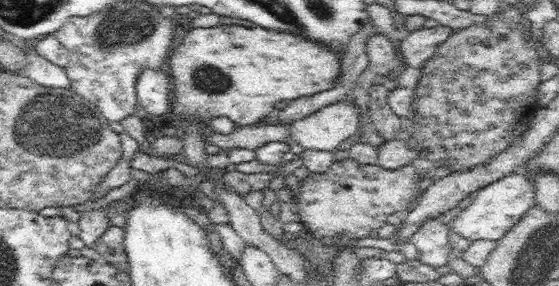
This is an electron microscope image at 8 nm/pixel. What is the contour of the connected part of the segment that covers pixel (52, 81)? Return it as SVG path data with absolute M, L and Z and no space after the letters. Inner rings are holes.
M34 51L28 52L26 58L28 63L23 74L26 74L27 78L35 80L41 86L71 88L71 81L64 68L49 64Z

